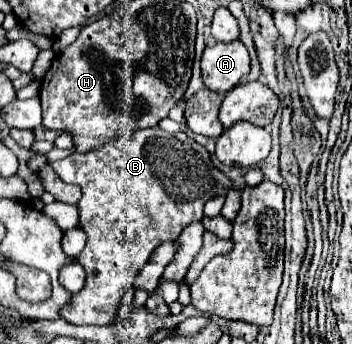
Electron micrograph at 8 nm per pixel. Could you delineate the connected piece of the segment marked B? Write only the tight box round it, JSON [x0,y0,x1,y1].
[49,127,223,325]

